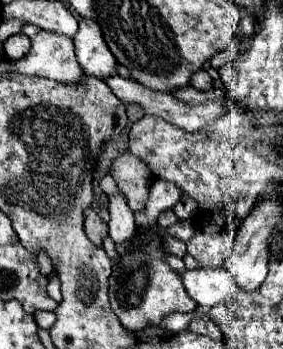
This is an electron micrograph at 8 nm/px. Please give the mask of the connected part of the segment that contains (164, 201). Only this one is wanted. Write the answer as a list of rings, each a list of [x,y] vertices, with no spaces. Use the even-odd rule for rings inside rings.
[[[154,181],[154,185],[150,187],[150,199],[148,205],[141,212],[135,213],[135,222],[137,225],[150,226],[157,221],[157,218],[162,211],[172,209],[178,199],[182,197],[180,189],[176,189],[172,183],[168,181]]]

